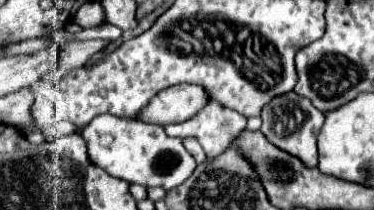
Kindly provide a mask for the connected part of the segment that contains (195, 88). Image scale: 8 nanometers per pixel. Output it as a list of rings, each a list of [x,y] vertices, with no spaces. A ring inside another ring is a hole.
[[[174,85],[168,87],[168,91],[160,91],[154,101],[150,101],[150,107],[138,115],[138,119],[146,123],[182,123],[190,117],[194,117],[198,111],[204,109],[210,95],[202,85]]]

